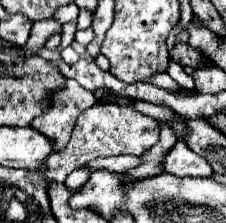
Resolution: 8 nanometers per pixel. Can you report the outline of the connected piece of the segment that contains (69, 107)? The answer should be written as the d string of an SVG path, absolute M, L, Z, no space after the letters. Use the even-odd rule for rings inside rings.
M65 80L65 84L49 96L49 100L51 104L47 112L33 118L31 128L51 140L53 152L61 152L71 138L77 116L91 104L97 104L97 98L79 82Z

